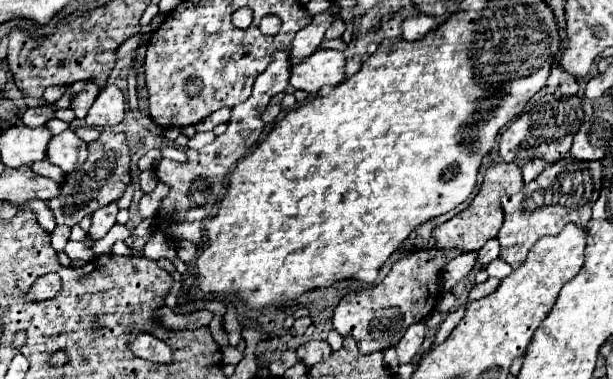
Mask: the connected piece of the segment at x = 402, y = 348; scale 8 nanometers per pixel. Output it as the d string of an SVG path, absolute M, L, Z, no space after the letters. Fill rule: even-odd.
M414 323L414 325L408 327L408 331L404 333L404 337L396 345L400 363L410 363L420 353L424 337L426 337L426 325L424 323Z

